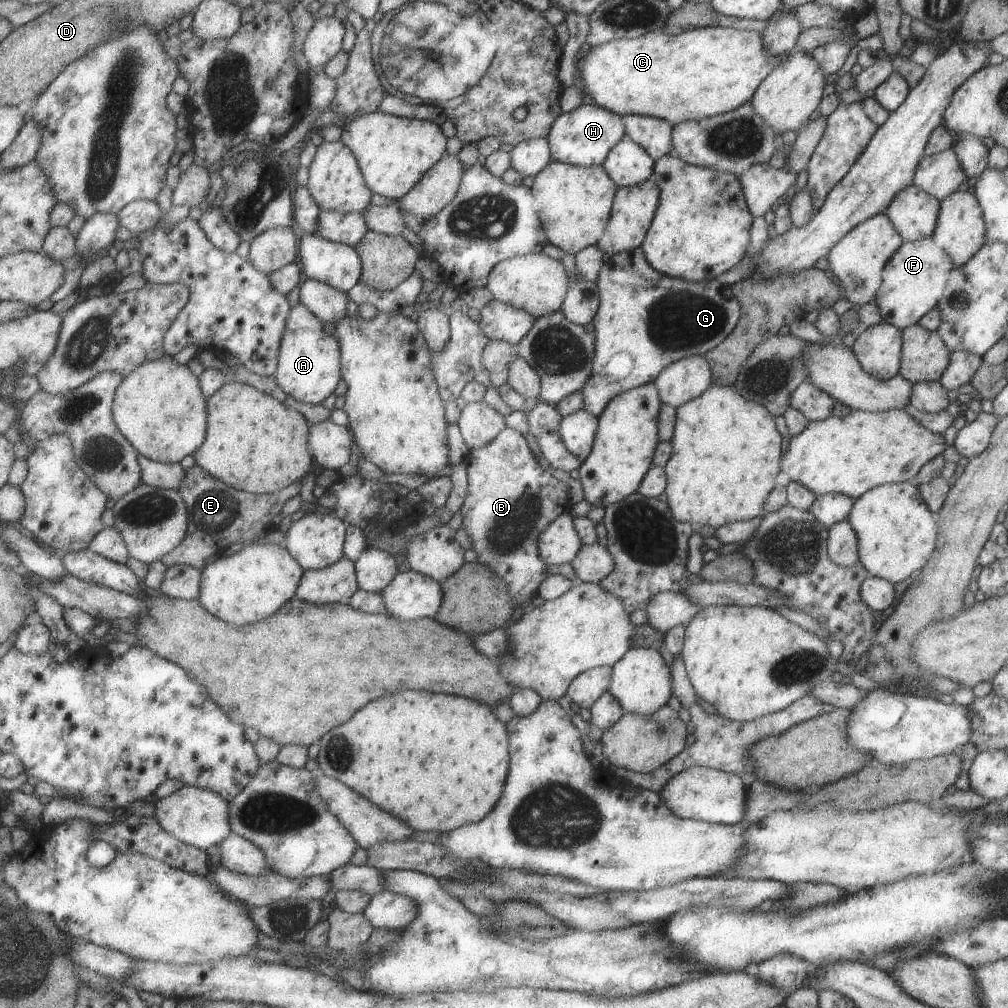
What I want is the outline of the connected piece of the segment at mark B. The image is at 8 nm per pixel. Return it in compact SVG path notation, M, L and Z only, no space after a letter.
M505 428L491 444L473 450L467 456L468 493L461 508L463 528L472 540L472 549L477 555L477 563L489 566L507 584L509 594L516 607L523 605L529 597L537 595L541 584L550 575L549 564L545 564L539 553L541 534L571 507L569 486L553 476L551 470L544 470L533 456L527 438L513 428Z

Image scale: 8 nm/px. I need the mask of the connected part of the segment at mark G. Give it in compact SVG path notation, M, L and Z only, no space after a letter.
M643 250L619 252L609 255L599 273L595 285L598 290L598 308L593 318L596 337L596 356L593 356L592 374L583 388L585 410L599 417L607 405L618 395L631 388L653 383L655 376L665 366L718 346L735 329L740 316L740 307L733 293L734 287L725 286L716 279L685 281L661 275L648 264Z

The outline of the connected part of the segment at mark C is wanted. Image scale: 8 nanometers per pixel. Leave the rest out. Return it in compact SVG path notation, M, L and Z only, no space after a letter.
M698 27L679 33L678 35L669 35L662 32L661 29L637 36L636 38L621 38L611 40L610 42L603 42L600 46L585 47L578 57L579 70L581 71L581 78L583 79L584 93L588 94L594 105L599 106L608 112L616 113L619 116L641 115L643 117L654 117L660 120L669 122L672 126L680 124L684 121L695 121L703 118L723 114L725 112L735 110L739 106L751 101L753 92L761 83L761 80L781 62L781 55L771 56L765 48L763 48L763 40L761 34L755 30L735 30L730 27Z

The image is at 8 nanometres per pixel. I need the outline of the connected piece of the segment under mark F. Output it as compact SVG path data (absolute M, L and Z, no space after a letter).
M929 236L913 242L903 241L902 246L886 261L881 272L881 286L877 288L874 300L883 323L903 330L914 326L921 316L936 307L949 272L954 267L945 260L945 252L933 252L929 246Z

